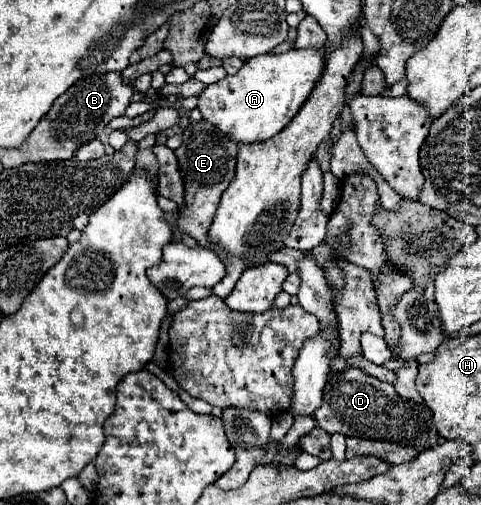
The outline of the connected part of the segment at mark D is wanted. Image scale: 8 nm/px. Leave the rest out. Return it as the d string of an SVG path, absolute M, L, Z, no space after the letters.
M345 369L329 375L325 385L321 409L315 413L315 421L327 433L341 433L345 437L385 439L403 445L413 445L417 451L425 451L439 443L433 415L427 407L413 401L405 401L397 395L391 383L377 381L361 373L359 369Z

